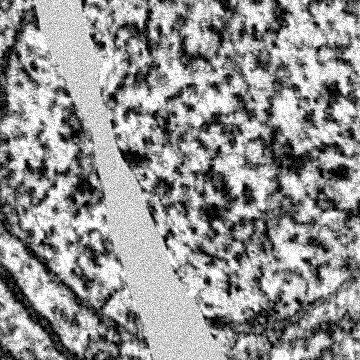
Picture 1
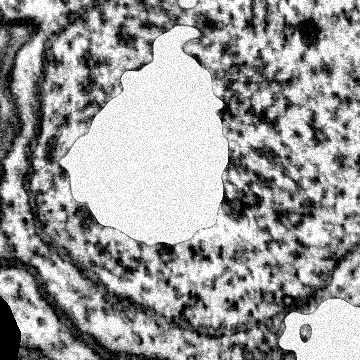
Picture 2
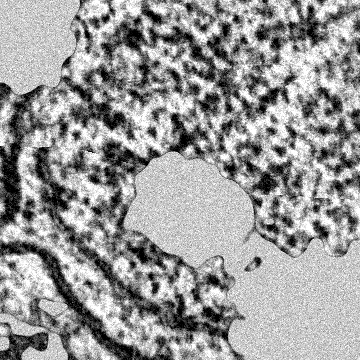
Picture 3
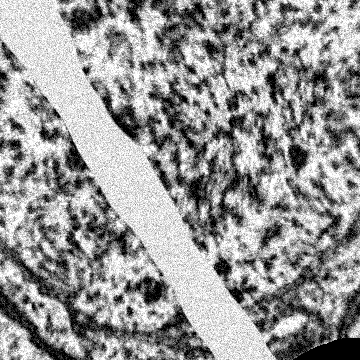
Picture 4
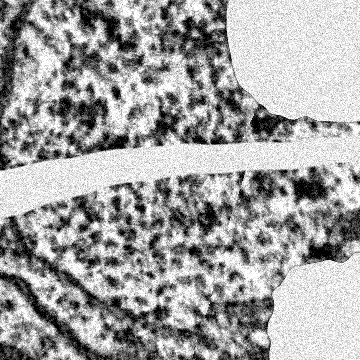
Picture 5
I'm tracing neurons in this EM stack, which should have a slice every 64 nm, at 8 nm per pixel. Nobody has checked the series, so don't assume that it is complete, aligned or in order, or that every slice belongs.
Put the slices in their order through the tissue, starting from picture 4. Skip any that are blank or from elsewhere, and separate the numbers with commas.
4, 1, 5, 3, 2

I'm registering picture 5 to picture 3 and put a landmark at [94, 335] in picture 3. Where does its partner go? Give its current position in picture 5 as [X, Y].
[73, 341]

